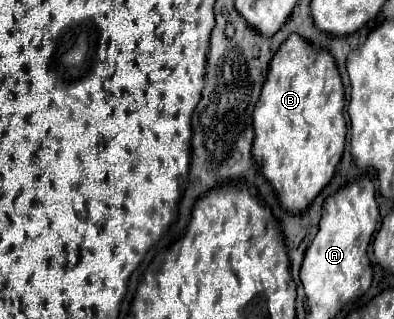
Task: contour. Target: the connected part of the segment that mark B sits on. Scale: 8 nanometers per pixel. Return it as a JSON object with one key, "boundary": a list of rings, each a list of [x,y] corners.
{"boundary":[[[291,34],[275,52],[253,110],[253,160],[289,214],[303,214],[331,182],[345,150],[343,84],[333,56]]]}

